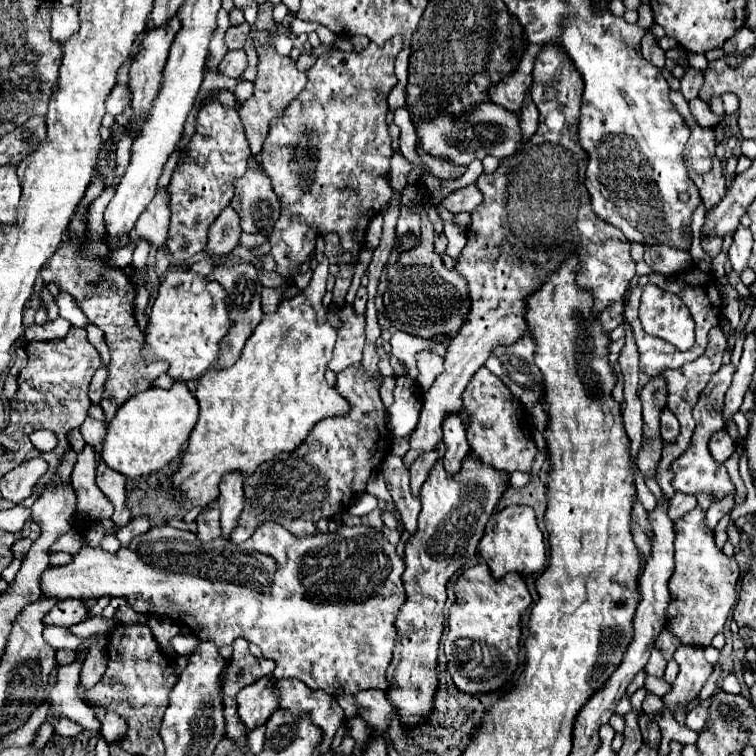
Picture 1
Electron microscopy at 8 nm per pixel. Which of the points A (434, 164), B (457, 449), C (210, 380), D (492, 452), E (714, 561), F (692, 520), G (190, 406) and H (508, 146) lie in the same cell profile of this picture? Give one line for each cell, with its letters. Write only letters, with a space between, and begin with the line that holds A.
A
B
C
D
E F
G
H

